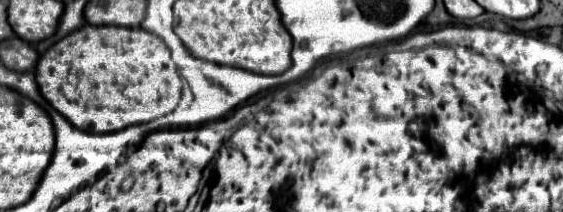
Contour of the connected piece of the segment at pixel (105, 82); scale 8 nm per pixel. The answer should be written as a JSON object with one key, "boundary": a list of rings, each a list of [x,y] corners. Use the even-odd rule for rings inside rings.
{"boundary":[[[85,25],[41,55],[35,77],[41,95],[69,123],[93,133],[149,123],[171,113],[175,107],[189,107],[193,99],[187,83],[181,90],[177,65],[167,45],[141,27]]]}

